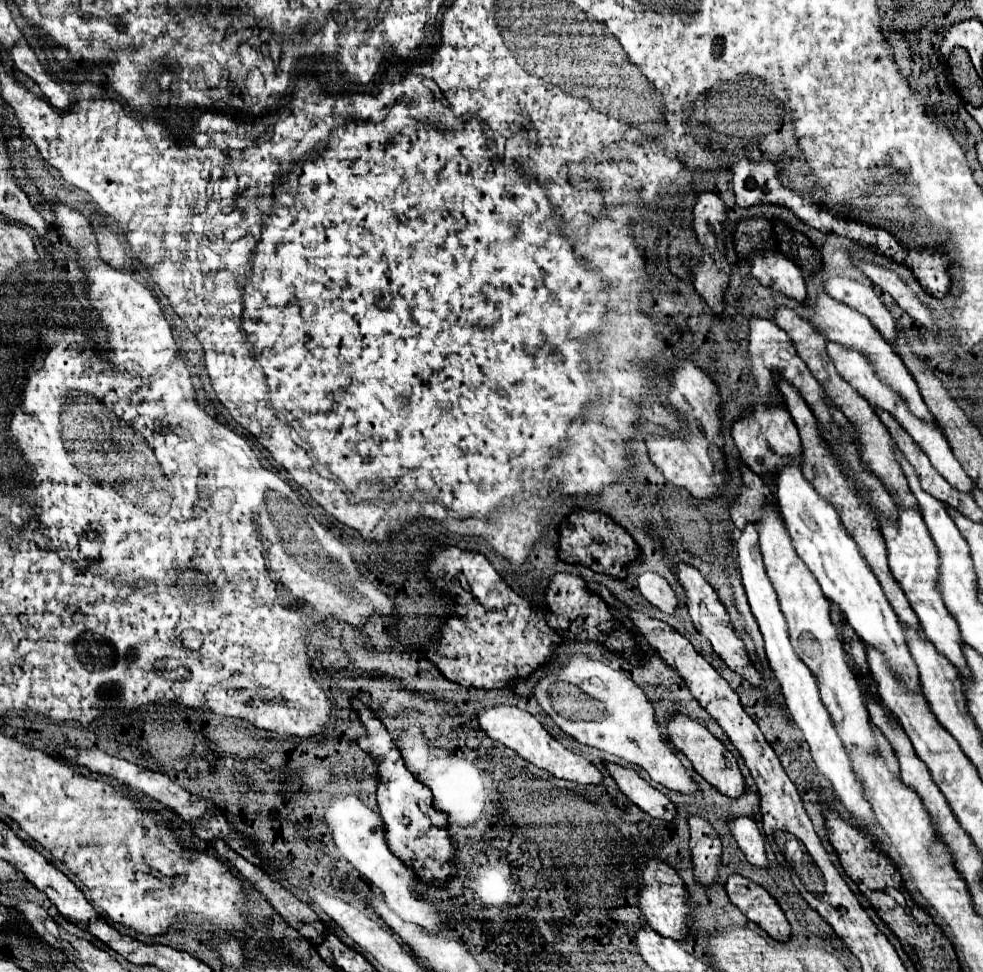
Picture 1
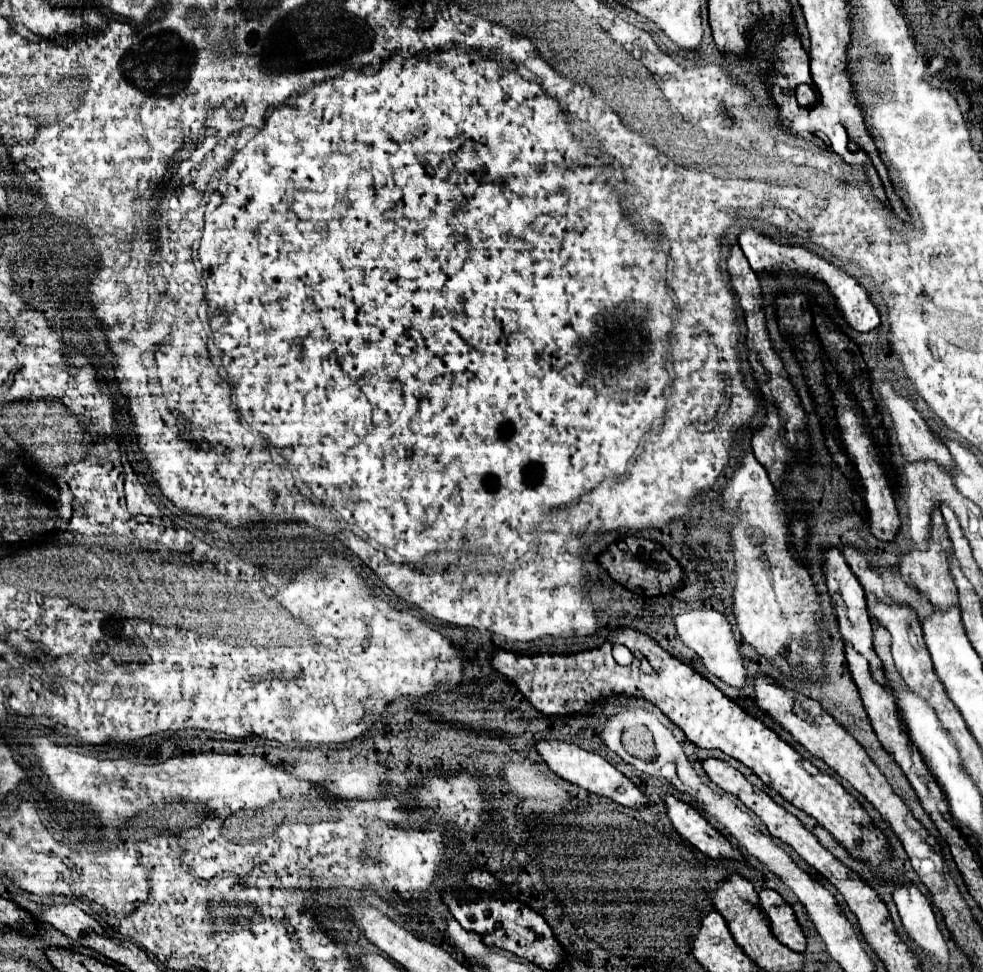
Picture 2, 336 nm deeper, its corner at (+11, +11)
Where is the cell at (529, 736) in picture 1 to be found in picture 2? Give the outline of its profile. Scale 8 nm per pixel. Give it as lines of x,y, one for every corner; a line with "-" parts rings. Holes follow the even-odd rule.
538,740
536,750
554,774
558,774
560,778
564,778
572,784
586,788
588,792
594,792
598,796
606,796
606,798
610,798
622,806
630,806
630,808
638,808
648,802
646,796
622,772
618,772
610,762
606,762
604,758
600,758
594,752
588,752
576,744
562,742
562,740

